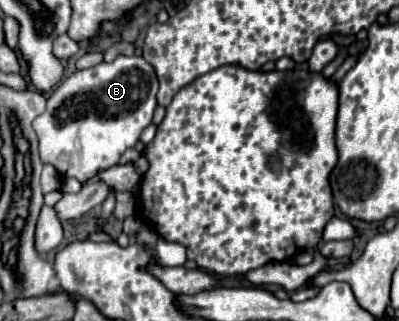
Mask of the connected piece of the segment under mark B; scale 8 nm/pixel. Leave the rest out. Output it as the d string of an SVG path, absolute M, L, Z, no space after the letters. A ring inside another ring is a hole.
M117 56L113 62L101 62L75 74L79 76L71 84L71 94L69 78L65 78L49 94L47 110L35 118L33 128L39 138L41 162L53 164L61 178L87 182L101 170L115 166L121 154L137 144L143 128L151 124L159 82L153 66L141 56ZM69 118L75 122L77 140L69 140Z

